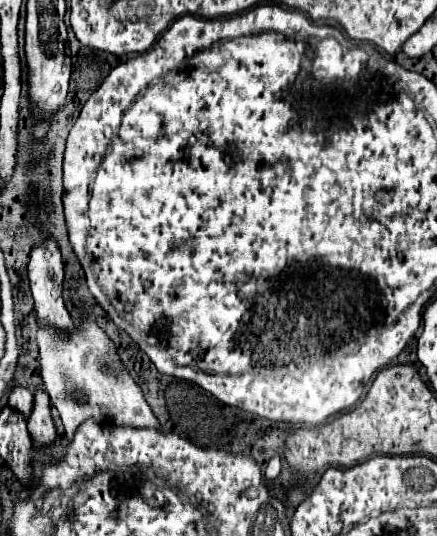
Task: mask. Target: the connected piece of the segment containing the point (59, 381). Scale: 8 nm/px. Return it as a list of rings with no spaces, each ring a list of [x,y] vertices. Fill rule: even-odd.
[[[76,317],[72,329],[46,327],[36,319],[36,343],[40,349],[40,375],[52,405],[62,417],[66,435],[74,435],[76,427],[90,417],[132,427],[158,427],[158,419],[144,401],[140,387],[120,361],[116,345],[92,319]]]

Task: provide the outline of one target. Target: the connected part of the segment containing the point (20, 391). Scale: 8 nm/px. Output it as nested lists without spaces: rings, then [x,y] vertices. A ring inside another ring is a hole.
[[[14,385],[10,391],[8,405],[28,417],[30,415],[30,403],[32,403],[32,393],[28,391],[28,387],[26,385]]]

